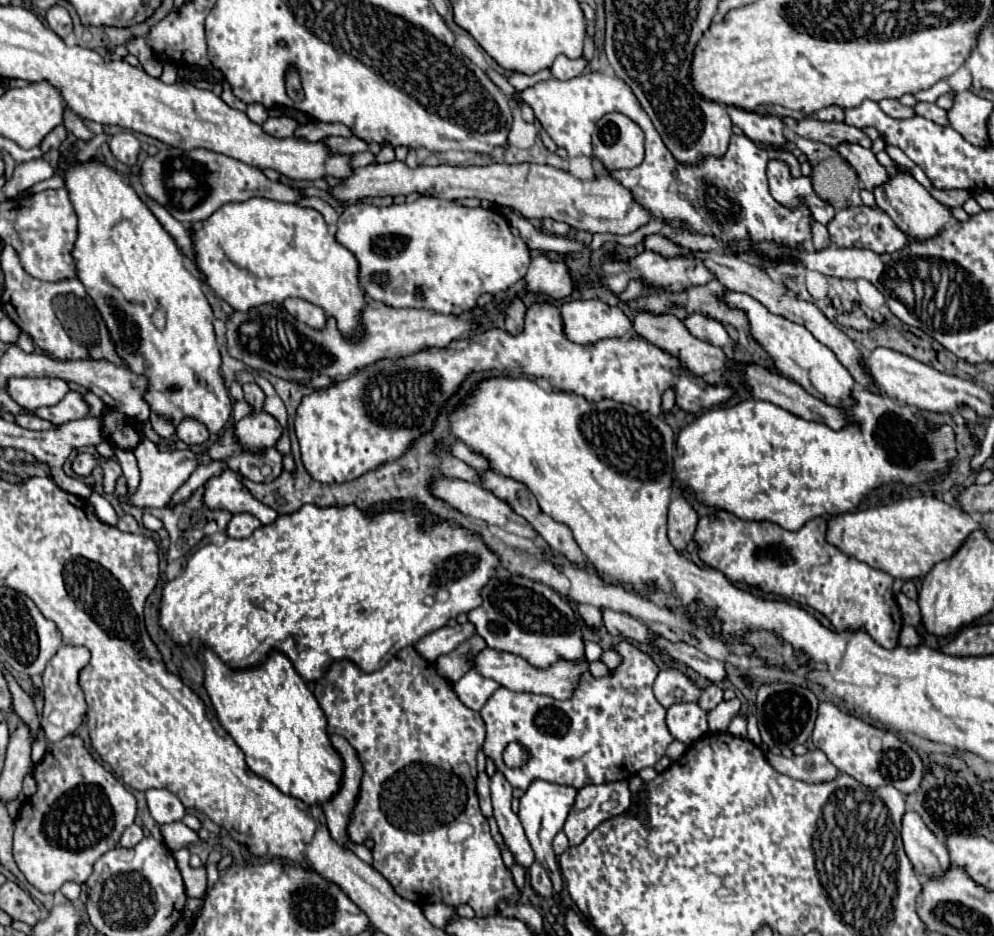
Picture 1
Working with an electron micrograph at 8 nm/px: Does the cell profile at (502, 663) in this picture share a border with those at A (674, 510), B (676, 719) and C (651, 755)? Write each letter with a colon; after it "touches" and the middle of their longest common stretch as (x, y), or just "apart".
A: apart
B: apart
C: touches (546, 694)

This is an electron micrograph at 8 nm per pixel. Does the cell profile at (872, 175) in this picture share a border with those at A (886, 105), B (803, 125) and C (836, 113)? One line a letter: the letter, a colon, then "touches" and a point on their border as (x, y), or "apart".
A: apart
B: touches (852, 142)
C: apart

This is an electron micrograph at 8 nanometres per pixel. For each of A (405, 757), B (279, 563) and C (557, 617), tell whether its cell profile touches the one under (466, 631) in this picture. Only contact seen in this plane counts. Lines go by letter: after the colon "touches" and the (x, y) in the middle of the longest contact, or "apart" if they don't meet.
A: touches (421, 655)
B: touches (429, 632)
C: touches (473, 624)

